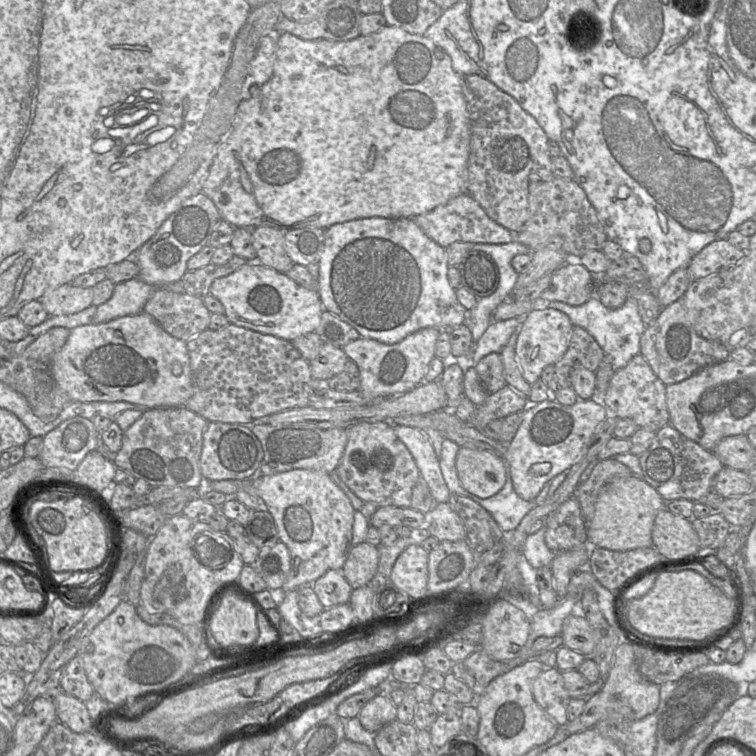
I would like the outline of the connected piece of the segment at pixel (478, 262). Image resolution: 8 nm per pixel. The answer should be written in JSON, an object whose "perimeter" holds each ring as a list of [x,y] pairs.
{"perimeter":[[[472,250],[456,267],[460,271],[461,286],[476,298],[488,297],[498,288],[498,266],[489,254]]]}

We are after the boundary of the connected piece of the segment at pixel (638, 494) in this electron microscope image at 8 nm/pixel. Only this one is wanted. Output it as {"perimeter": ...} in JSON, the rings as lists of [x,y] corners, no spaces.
{"perimeter":[[[613,478],[600,490],[594,515],[587,524],[588,545],[615,551],[651,547],[655,518],[665,508],[665,500],[643,478]]]}

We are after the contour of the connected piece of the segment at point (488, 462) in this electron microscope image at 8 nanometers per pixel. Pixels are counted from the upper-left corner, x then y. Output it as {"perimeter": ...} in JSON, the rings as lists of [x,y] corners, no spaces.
{"perimeter":[[[460,447],[456,469],[462,486],[482,499],[496,495],[504,487],[508,476],[506,461],[483,449]]]}

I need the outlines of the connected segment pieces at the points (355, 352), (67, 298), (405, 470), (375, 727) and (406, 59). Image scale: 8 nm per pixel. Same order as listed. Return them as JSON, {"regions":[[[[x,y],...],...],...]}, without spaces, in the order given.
{"regions":[[[[428,327],[409,334],[394,344],[359,337],[345,345],[342,350],[353,360],[360,371],[360,392],[368,399],[384,399],[401,395],[425,379],[431,360],[435,357],[436,341],[441,329]]],[[[64,284],[39,299],[49,316],[73,315],[90,307],[93,302],[92,288]]],[[[362,422],[355,424],[349,428],[346,429],[347,435],[348,435],[348,442],[346,445],[346,448],[344,450],[344,454],[338,464],[338,467],[336,468],[336,472],[338,473],[341,480],[353,491],[353,493],[359,497],[363,502],[375,502],[379,505],[379,507],[382,506],[394,506],[394,507],[400,507],[400,508],[409,508],[411,506],[411,496],[412,496],[412,490],[413,487],[421,480],[420,479],[420,472],[419,469],[414,461],[414,458],[408,448],[405,446],[405,444],[398,438],[394,431],[393,425],[390,422]]],[[[378,694],[361,708],[357,717],[367,731],[376,733],[396,719],[397,706],[388,694]]],[[[391,25],[348,41],[307,41],[281,33],[270,75],[261,83],[251,83],[248,98],[239,107],[233,131],[219,148],[201,190],[217,207],[221,220],[234,228],[268,226],[285,233],[302,228],[327,229],[360,218],[412,218],[467,193],[471,124],[463,76],[454,70],[451,57],[425,35],[412,34]]]]}

